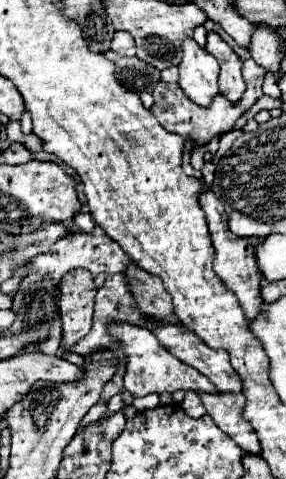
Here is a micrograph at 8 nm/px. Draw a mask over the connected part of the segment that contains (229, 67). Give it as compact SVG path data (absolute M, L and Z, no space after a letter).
M217 33L207 35L207 51L211 51L211 55L221 65L221 75L219 75L221 95L227 97L231 103L239 103L245 93L245 81L241 77L241 59Z

